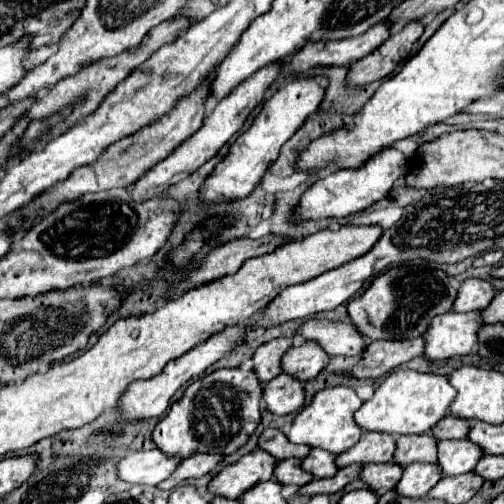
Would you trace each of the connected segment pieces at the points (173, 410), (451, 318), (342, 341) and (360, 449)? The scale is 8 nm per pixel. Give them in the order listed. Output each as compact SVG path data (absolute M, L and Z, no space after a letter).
M223 368L207 374L203 380L195 380L185 396L169 408L163 420L153 430L155 446L177 458L187 458L193 454L223 454L229 456L237 452L261 422L261 386L255 382L255 374L239 368Z
M447 312L435 316L431 326L421 334L425 340L423 356L431 362L449 360L453 356L467 356L475 352L475 332L479 328L479 312Z
M309 318L297 328L297 334L305 342L319 344L329 356L345 354L357 356L363 352L363 338L355 334L355 328L349 322L331 322L325 318Z
M363 432L359 442L347 452L335 458L337 468L345 468L349 464L379 464L391 462L395 452L395 438L391 434L367 434Z

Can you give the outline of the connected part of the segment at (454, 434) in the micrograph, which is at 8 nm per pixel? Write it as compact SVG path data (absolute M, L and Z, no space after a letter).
M441 418L433 428L431 434L437 440L459 440L467 436L467 426L469 422L459 422L459 418Z

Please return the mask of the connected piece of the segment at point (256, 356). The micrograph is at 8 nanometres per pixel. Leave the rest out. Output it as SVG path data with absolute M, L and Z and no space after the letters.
M277 338L261 344L253 352L253 372L261 384L267 384L281 374L281 356L291 348L291 338Z

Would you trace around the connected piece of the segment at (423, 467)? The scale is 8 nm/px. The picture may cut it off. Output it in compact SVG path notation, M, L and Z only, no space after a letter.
M411 464L403 470L395 492L403 498L423 498L441 478L443 474L439 474L439 466L435 464Z

